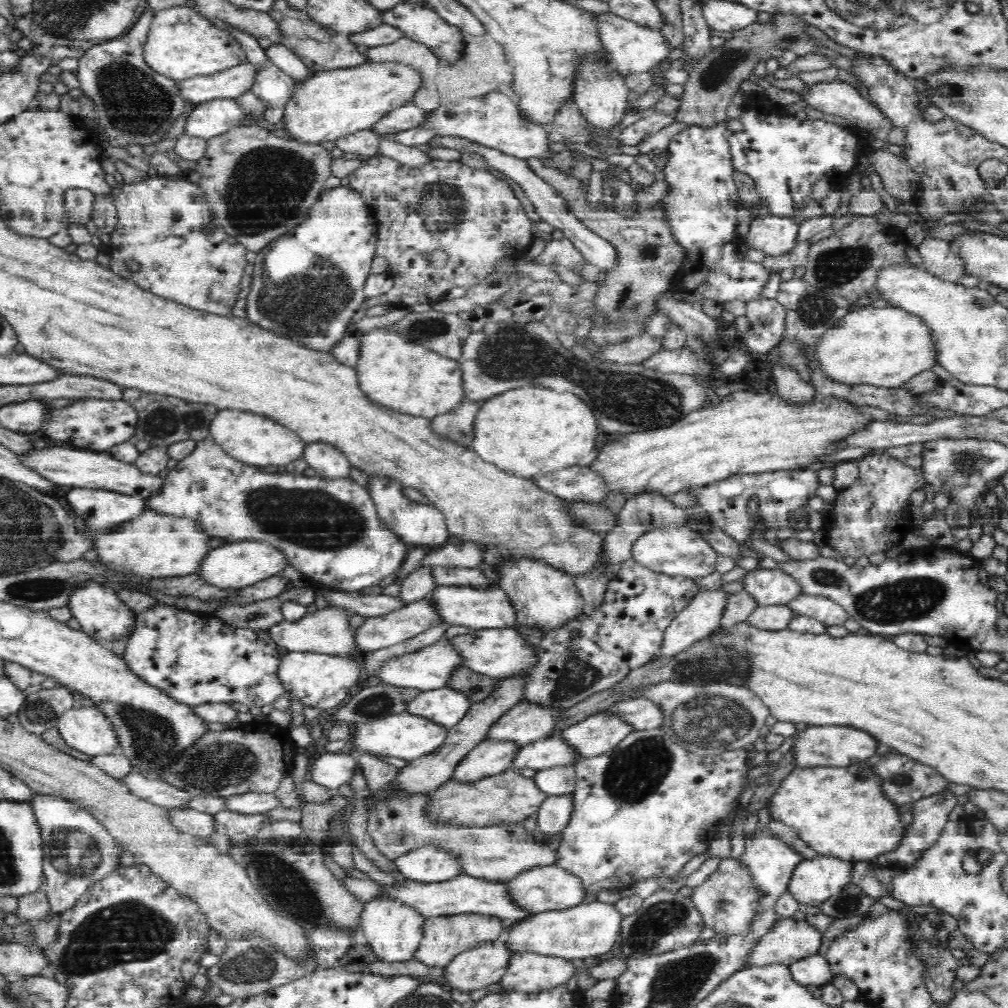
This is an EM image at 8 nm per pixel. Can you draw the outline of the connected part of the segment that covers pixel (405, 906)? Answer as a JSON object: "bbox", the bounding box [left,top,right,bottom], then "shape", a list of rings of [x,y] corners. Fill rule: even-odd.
{"bbox":[359,895,426,961],"shape":[[[379,895],[362,903],[359,925],[374,953],[380,960],[405,961],[412,958],[418,943],[423,937],[423,924],[426,917],[414,905],[392,895]]]}

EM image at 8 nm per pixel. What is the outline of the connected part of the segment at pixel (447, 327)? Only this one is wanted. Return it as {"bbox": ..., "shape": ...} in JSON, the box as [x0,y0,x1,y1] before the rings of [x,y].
{"bbox":[383,308,471,360],"shape":[[[433,308],[425,312],[411,311],[397,322],[383,326],[383,330],[456,360],[471,332],[471,328],[456,313],[440,312]]]}

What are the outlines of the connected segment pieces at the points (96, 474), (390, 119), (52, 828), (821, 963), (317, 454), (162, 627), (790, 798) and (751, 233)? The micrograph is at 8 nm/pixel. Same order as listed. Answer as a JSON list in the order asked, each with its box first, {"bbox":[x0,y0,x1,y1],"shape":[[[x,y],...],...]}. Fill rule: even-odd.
[{"bbox":[22,443,166,500],"shape":[[[57,443],[56,446],[40,449],[34,454],[24,454],[22,457],[24,457],[24,462],[32,465],[38,472],[42,472],[42,476],[45,476],[47,480],[51,482],[54,480],[56,484],[91,489],[101,488],[139,496],[145,500],[161,495],[166,486],[166,480],[159,473],[142,471],[135,462],[120,460],[107,450],[95,451]]]},{"bbox":[369,102,426,136],"shape":[[[413,102],[404,104],[387,112],[378,119],[369,129],[379,136],[392,135],[414,128],[424,117],[426,112],[420,110]]]},{"bbox":[32,795,121,911],"shape":[[[37,795],[32,804],[42,833],[46,891],[52,911],[72,908],[82,895],[121,866],[121,845],[93,814],[66,799]]]},{"bbox":[789,954,834,986],"shape":[[[815,954],[789,965],[791,976],[800,984],[823,986],[830,983],[834,977],[826,957]]]},{"bbox":[303,444,352,480],"shape":[[[307,444],[303,458],[320,479],[325,480],[351,480],[352,463],[347,456],[336,448],[326,444]]]},{"bbox":[123,605,288,708],"shape":[[[168,605],[137,613],[137,617],[136,632],[127,640],[123,655],[142,679],[165,689],[175,700],[195,708],[202,704],[232,702],[262,708],[288,694],[278,674],[284,656],[275,652],[274,647],[262,640],[255,630],[233,627],[212,616],[198,618],[198,614],[192,611],[180,611]]]},{"bbox":[770,760,909,862],"shape":[[[868,760],[855,761],[850,766],[846,765],[846,768],[839,766],[794,770],[780,784],[780,788],[772,792],[770,812],[772,818],[796,828],[798,840],[804,841],[816,855],[834,855],[853,862],[876,859],[896,850],[909,828],[902,822],[900,804],[886,795],[882,782],[884,778]]]},{"bbox":[744,214,798,255],"shape":[[[764,214],[750,222],[744,244],[768,255],[779,255],[796,246],[798,224],[784,216]]]}]

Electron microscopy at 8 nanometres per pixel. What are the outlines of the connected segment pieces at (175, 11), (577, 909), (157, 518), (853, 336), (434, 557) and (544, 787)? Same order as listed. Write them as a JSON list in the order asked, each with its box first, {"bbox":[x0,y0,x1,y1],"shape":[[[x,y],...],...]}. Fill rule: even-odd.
[{"bbox":[143,6,247,82],"shape":[[[186,6],[170,8],[152,17],[143,57],[156,72],[171,79],[184,82],[211,75],[247,59],[246,53],[228,34],[208,22],[196,10]]]},{"bbox":[508,899,624,959],"shape":[[[598,899],[584,901],[572,908],[534,914],[532,919],[518,924],[514,931],[508,933],[508,937],[514,952],[534,951],[568,959],[584,959],[618,949],[624,917],[624,913],[614,903]]]},{"bbox":[97,508,212,576],"shape":[[[147,508],[120,532],[97,536],[98,556],[114,568],[144,576],[176,576],[200,571],[212,549],[212,537],[199,520]]]},{"bbox":[816,307,941,387],"shape":[[[902,307],[851,310],[832,329],[816,345],[816,353],[824,371],[844,383],[902,387],[910,378],[939,364],[941,350],[933,328],[920,315]]]},{"bbox":[417,542,482,568],"shape":[[[451,542],[445,547],[433,550],[417,562],[417,568],[428,565],[448,566],[462,565],[464,567],[475,567],[481,559],[482,548],[477,544],[455,544]]]},{"bbox":[532,767,577,795],"shape":[[[552,767],[536,771],[532,778],[539,791],[547,795],[573,792],[577,781],[576,767]]]}]

